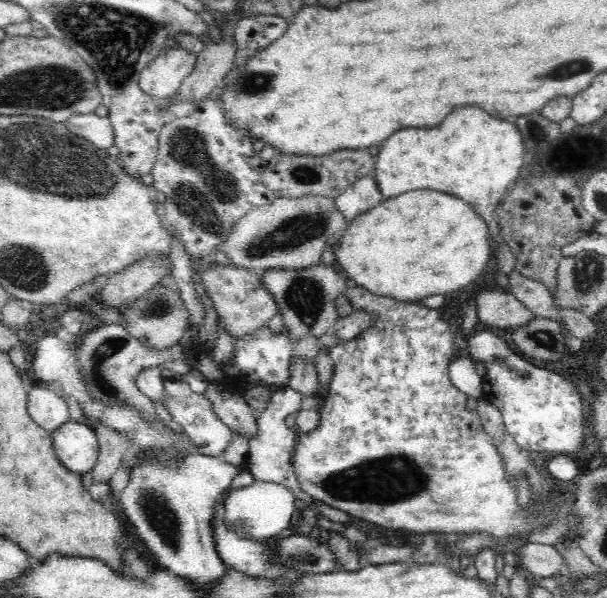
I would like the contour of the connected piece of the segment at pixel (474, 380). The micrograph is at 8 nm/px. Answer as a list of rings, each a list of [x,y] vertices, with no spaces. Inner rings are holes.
[[[459,357],[448,365],[448,375],[456,388],[468,397],[480,399],[484,389],[484,376],[479,375],[472,359]]]

